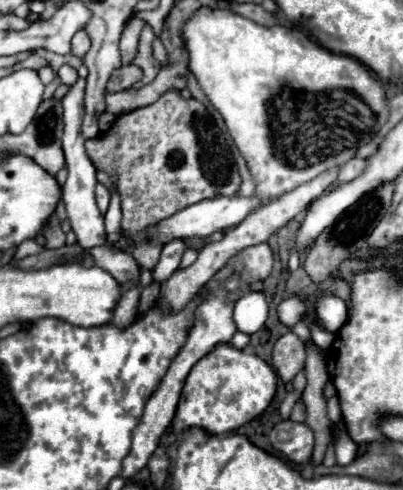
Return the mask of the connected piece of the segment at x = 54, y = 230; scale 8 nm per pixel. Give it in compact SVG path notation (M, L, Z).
M54 214L54 226L46 226L44 228L44 238L46 238L46 246L48 248L60 248L64 246L64 232L60 230L60 220L58 216Z

